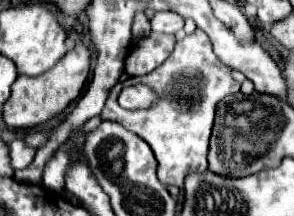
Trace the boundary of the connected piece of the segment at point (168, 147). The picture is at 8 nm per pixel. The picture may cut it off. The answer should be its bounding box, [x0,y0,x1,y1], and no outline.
[100,30,240,188]

